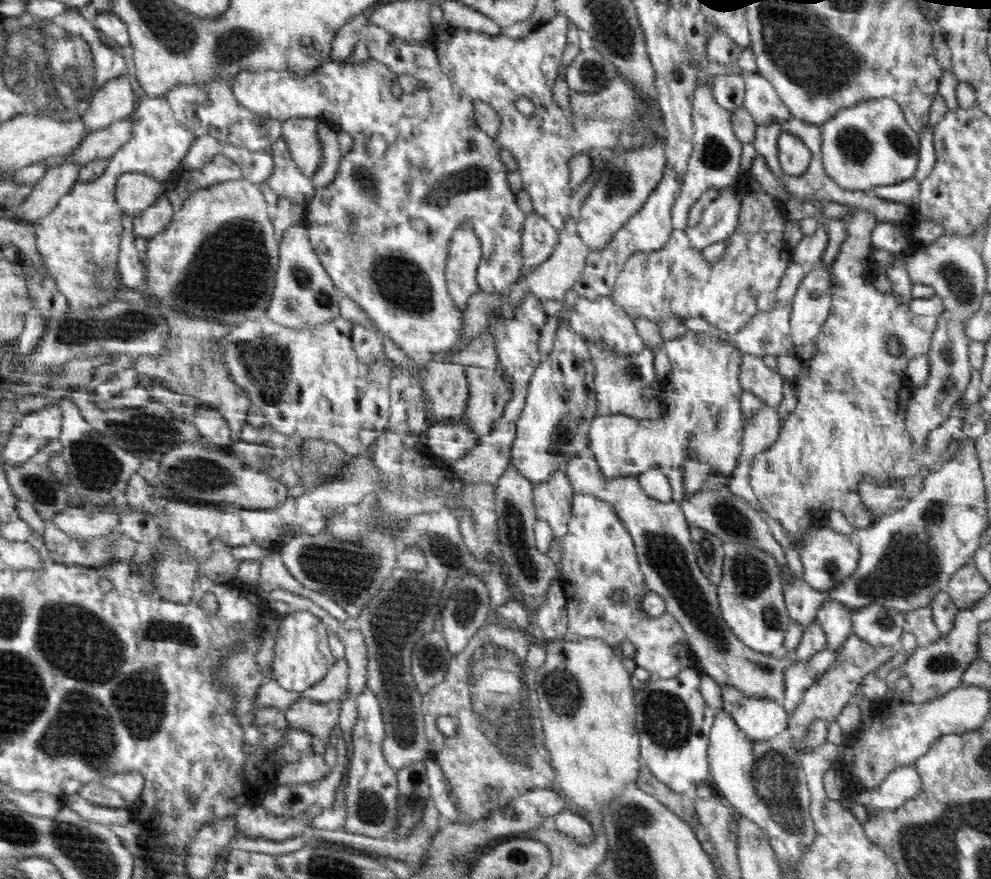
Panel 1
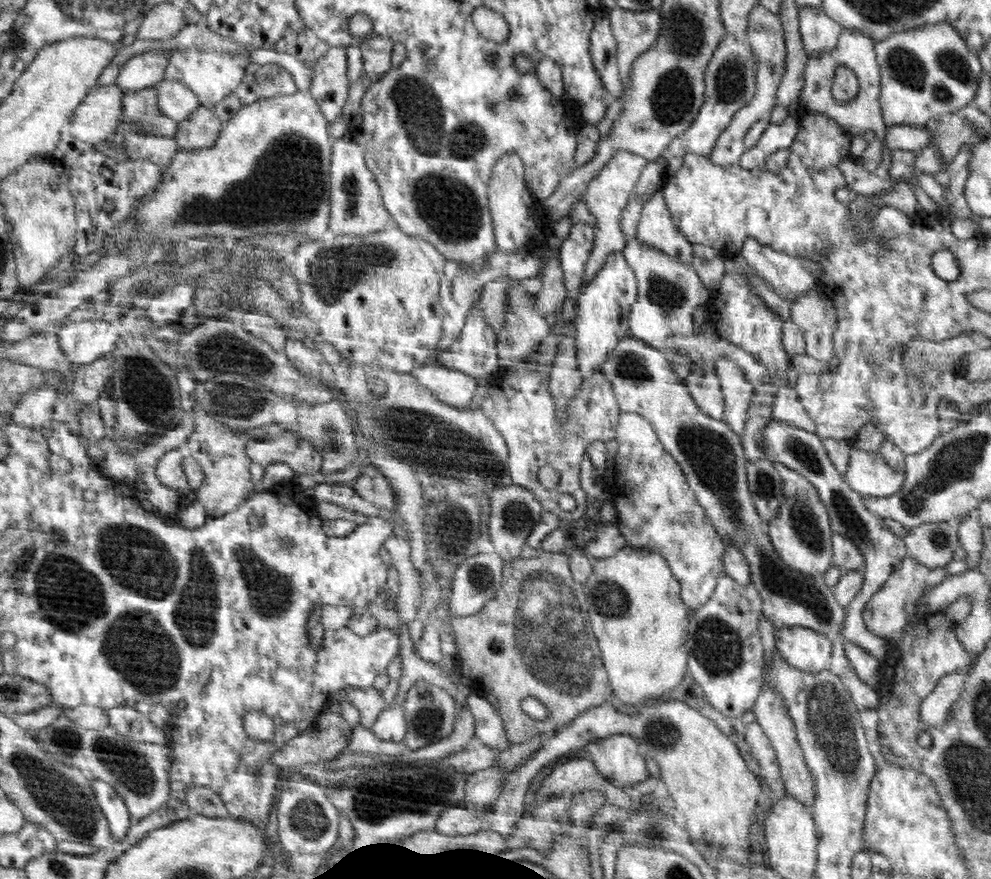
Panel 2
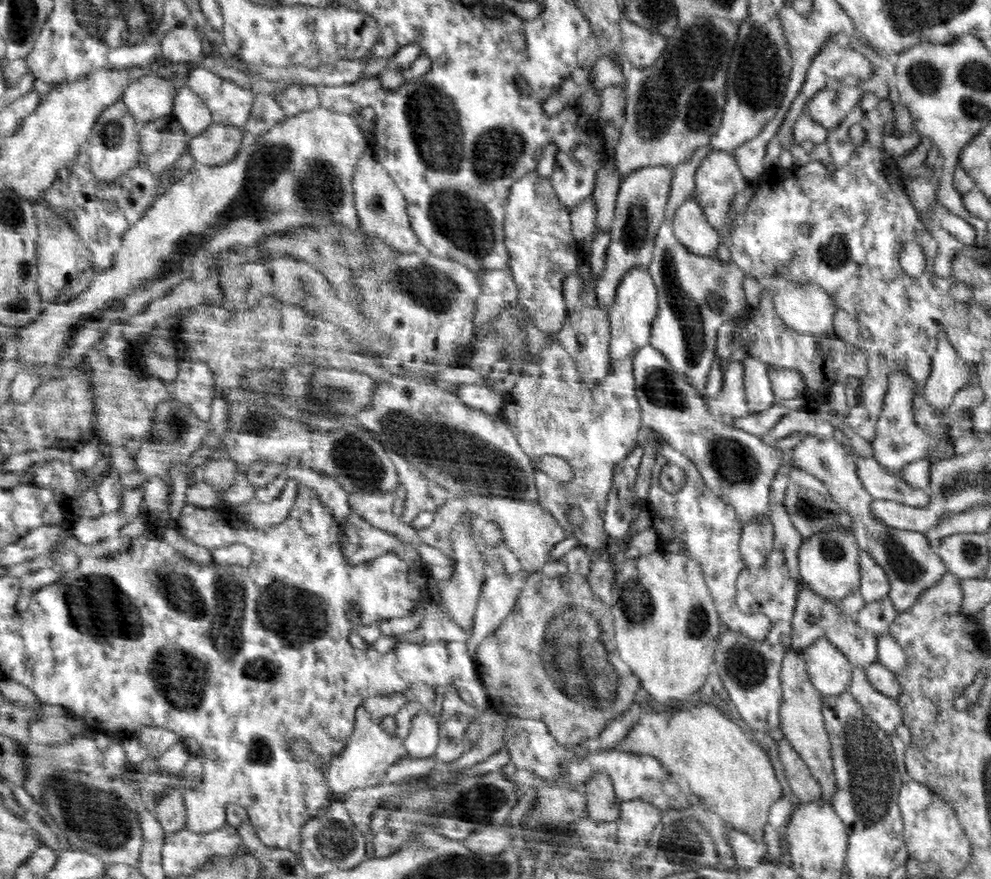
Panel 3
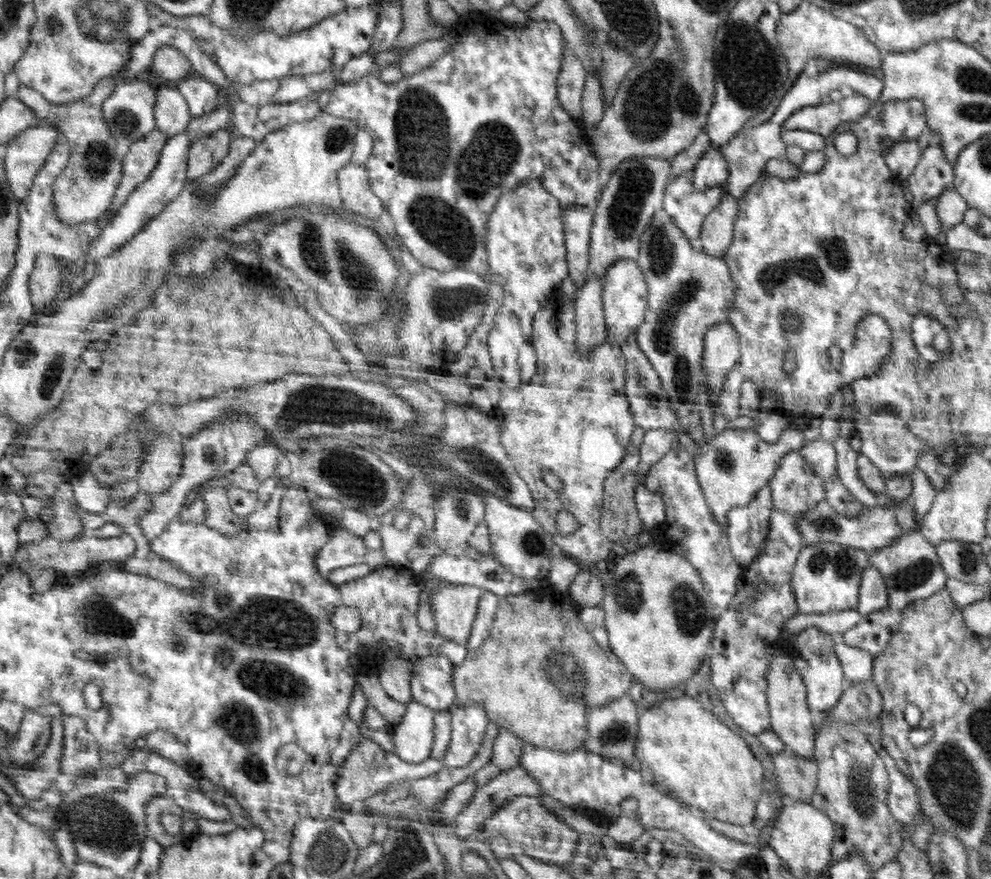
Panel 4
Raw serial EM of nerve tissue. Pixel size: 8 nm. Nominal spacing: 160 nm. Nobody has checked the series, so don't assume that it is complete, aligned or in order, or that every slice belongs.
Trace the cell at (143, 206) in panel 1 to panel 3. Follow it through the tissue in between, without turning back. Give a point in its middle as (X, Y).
(191, 112)

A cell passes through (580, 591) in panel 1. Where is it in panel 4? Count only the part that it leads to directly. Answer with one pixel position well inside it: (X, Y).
(689, 529)

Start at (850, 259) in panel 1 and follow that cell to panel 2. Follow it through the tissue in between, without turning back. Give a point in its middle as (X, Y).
(886, 295)

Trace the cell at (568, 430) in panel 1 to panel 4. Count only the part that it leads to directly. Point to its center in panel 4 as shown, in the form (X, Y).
(625, 288)

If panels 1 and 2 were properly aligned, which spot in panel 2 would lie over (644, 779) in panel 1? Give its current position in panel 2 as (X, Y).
(691, 699)

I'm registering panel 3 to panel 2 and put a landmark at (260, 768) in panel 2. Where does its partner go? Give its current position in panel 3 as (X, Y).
(289, 786)

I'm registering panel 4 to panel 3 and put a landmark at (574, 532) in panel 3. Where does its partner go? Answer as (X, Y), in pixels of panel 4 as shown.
(565, 539)

